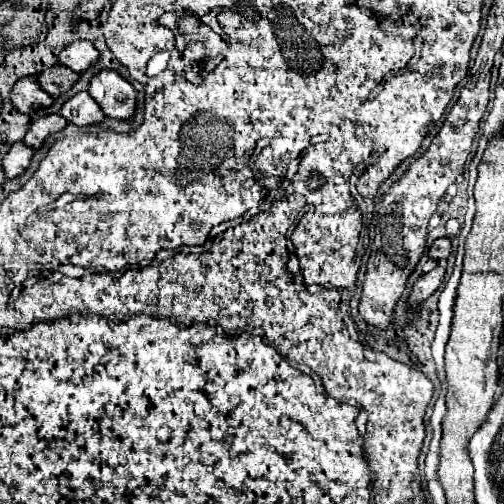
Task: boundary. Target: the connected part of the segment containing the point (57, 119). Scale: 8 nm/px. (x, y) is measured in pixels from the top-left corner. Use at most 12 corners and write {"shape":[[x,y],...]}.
{"shape":[[58,114],[32,122],[24,144],[38,150],[50,134],[64,130]]}

